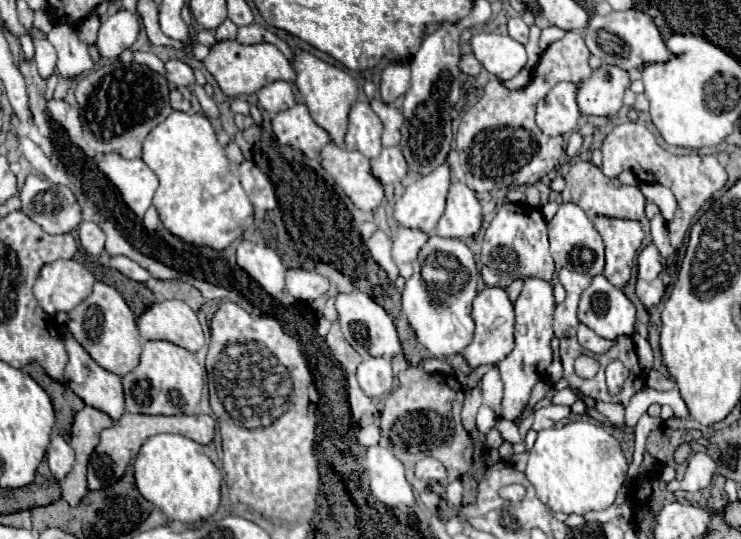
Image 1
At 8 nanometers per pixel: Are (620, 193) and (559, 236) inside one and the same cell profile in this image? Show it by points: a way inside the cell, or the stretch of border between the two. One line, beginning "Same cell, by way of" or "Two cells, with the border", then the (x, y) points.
Two cells, with the border (561, 201), (577, 204), (580, 208), (582, 208), (583, 211), (586, 211), (586, 214), (589, 217), (591, 217)

